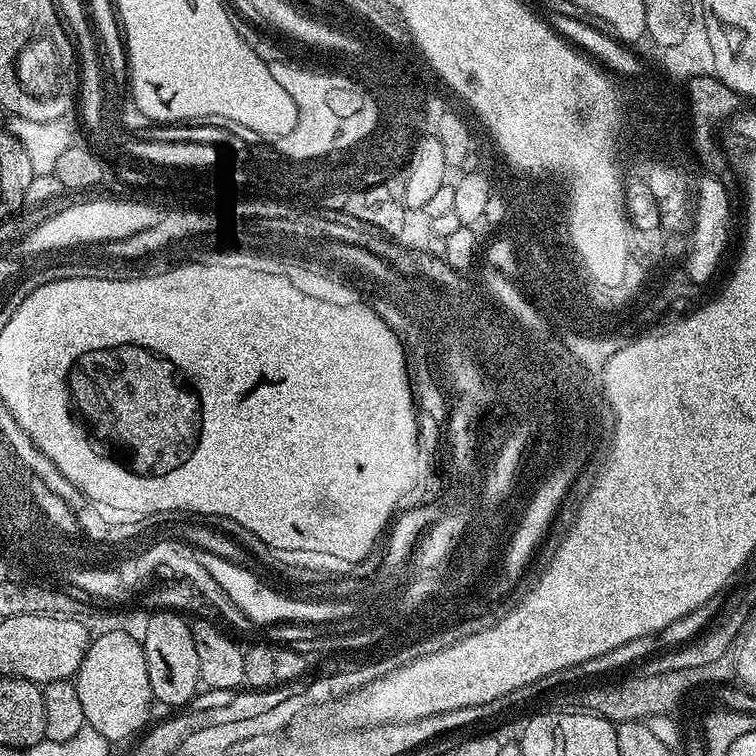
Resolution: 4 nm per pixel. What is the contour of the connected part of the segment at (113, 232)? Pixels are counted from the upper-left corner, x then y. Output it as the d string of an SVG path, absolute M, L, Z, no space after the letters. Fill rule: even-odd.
M90 200L74 204L62 209L58 214L47 219L45 217L39 224L39 230L27 240L29 248L50 248L69 244L71 240L77 242L112 242L124 238L143 235L142 232L158 226L161 211L146 204L138 204L135 200L118 202L116 200Z

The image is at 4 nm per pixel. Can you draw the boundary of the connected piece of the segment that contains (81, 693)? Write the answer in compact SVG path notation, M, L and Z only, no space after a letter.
M101 631L98 636L97 640L95 637L89 643L82 666L74 677L78 699L82 702L84 722L87 727L102 734L102 738L106 738L109 742L128 740L135 732L143 733L149 727L148 715L152 712L152 704L154 705L148 663L144 657L144 645L126 633Z

